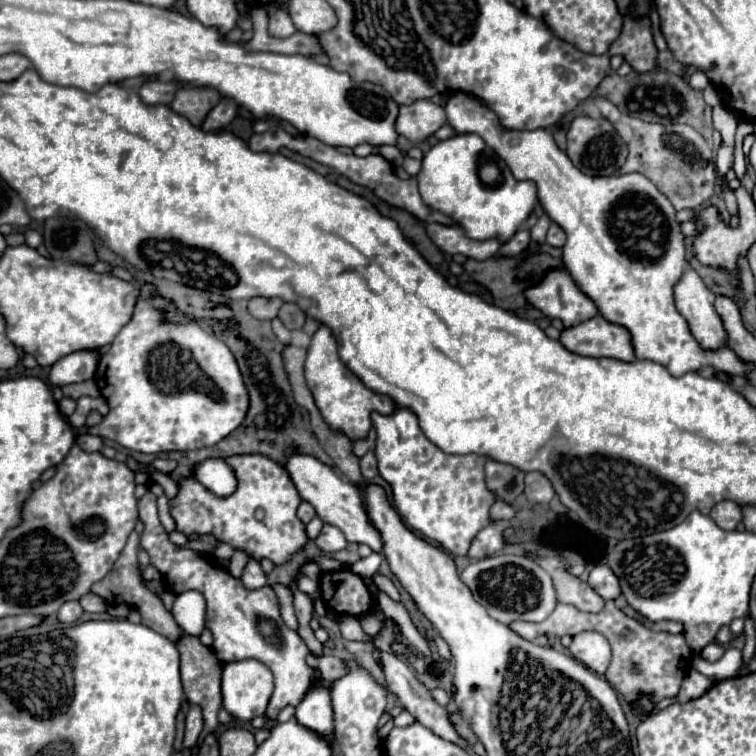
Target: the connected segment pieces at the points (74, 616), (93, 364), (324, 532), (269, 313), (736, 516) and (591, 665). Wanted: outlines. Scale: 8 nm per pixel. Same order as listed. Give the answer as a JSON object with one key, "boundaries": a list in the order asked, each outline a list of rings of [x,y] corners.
{"boundaries":[[[[67,602],[63,604],[63,608],[57,612],[57,620],[65,622],[65,624],[73,624],[79,620],[79,616],[83,614],[83,608],[79,602]]],[[[73,352],[63,360],[55,362],[49,372],[49,382],[53,386],[67,386],[93,378],[97,368],[97,352]]],[[[323,524],[319,536],[315,538],[315,544],[319,550],[323,552],[337,552],[337,550],[343,550],[347,546],[347,540],[343,536],[343,532],[339,532],[339,528],[331,526],[331,524]]],[[[251,298],[249,312],[259,320],[273,320],[281,308],[283,300],[279,298]]],[[[721,500],[713,506],[711,518],[715,520],[715,524],[719,524],[719,528],[735,530],[741,522],[741,508],[733,500]]],[[[581,632],[573,638],[569,652],[573,654],[573,658],[583,662],[589,670],[597,674],[605,674],[611,660],[611,648],[607,644],[607,638],[599,636],[599,632]]]]}

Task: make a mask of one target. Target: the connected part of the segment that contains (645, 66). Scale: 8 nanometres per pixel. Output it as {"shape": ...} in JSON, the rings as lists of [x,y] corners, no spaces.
{"shape":[[[625,16],[623,32],[615,44],[609,48],[609,56],[623,56],[625,62],[629,62],[637,72],[649,72],[655,68],[657,60],[657,46],[653,42],[651,34],[651,22],[649,18],[633,20]]]}

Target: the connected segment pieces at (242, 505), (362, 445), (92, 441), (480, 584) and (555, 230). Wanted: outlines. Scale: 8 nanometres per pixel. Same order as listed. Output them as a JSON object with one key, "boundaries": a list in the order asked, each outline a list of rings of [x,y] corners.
{"boundaries":[[[[231,456],[227,462],[233,466],[239,480],[235,494],[217,498],[207,492],[195,480],[195,476],[189,476],[181,482],[177,498],[169,502],[177,530],[185,536],[211,534],[233,548],[245,550],[257,560],[269,558],[273,564],[287,562],[307,542],[305,524],[295,514],[297,506],[301,504],[295,484],[291,482],[289,474],[279,468],[279,464],[263,460],[263,456]]],[[[372,427],[369,431],[369,434],[367,435],[367,438],[355,441],[353,446],[353,453],[358,457],[362,457],[363,455],[365,455],[375,443],[375,438],[376,432]]],[[[79,434],[75,440],[85,452],[97,452],[103,448],[103,440],[99,436],[91,436],[91,434]]],[[[497,554],[491,558],[475,560],[459,574],[459,578],[467,584],[475,600],[489,612],[489,616],[505,626],[515,620],[543,622],[557,606],[551,576],[525,556]]],[[[551,222],[551,228],[549,228],[549,232],[547,232],[547,244],[555,246],[555,248],[561,248],[561,246],[565,244],[565,232],[563,232],[561,226],[555,224],[555,222]]]]}

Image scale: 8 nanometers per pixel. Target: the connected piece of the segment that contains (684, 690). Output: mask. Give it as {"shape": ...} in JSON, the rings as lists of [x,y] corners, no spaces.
{"shape":[[[691,668],[681,684],[681,690],[677,694],[677,702],[685,704],[689,700],[695,700],[695,698],[703,696],[709,688],[711,688],[711,680],[705,678],[703,674],[699,674],[695,668]]]}

